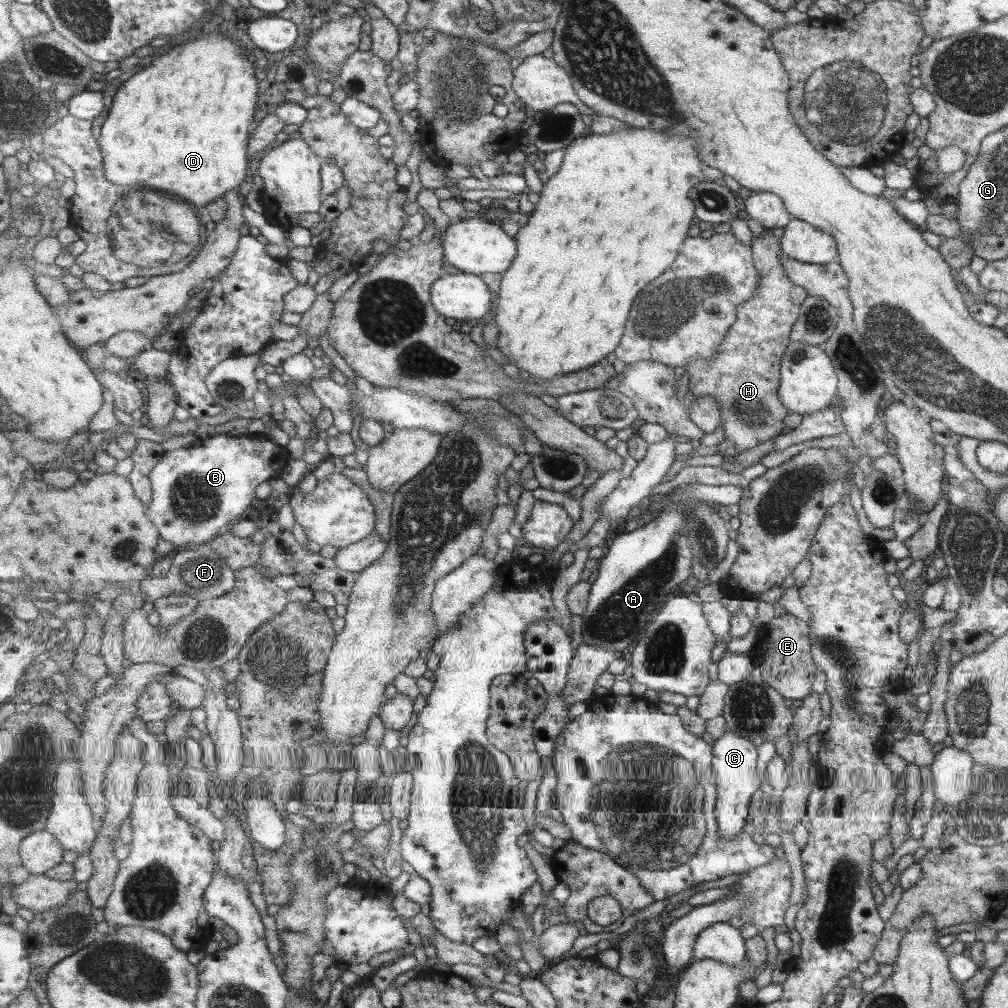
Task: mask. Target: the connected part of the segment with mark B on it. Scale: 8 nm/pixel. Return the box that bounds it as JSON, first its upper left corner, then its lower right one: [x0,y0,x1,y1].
[146,433,283,551]

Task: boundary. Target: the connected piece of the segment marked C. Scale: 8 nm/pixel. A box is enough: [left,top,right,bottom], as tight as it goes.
[713,732,761,837]

